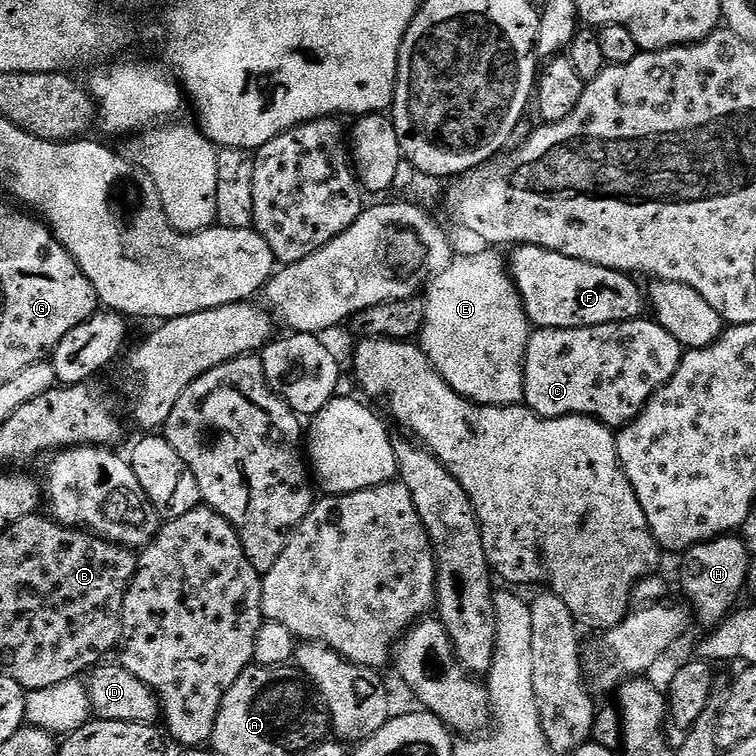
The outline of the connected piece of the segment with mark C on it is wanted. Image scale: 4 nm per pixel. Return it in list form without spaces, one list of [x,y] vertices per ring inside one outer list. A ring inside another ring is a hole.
[[[641,318],[639,320],[627,320],[617,324],[603,324],[602,326],[586,326],[585,328],[538,328],[529,335],[528,345],[526,346],[526,358],[524,359],[524,404],[534,414],[550,418],[559,416],[593,416],[613,430],[619,430],[624,425],[638,418],[638,414],[650,402],[650,398],[670,378],[674,378],[674,370],[678,370],[682,349],[679,342],[674,338],[674,334],[667,332],[661,324],[656,323],[652,318]]]

